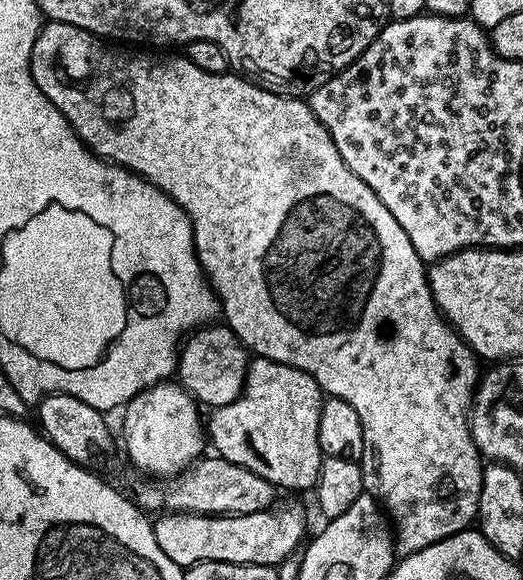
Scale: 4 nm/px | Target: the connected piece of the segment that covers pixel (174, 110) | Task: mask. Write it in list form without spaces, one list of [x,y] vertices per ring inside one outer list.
[[[52,20],[42,25],[31,48],[31,72],[43,96],[47,96],[47,100],[51,100],[51,104],[63,112],[71,128],[94,154],[155,184],[164,194],[171,196],[171,200],[175,200],[183,212],[187,212],[193,225],[197,259],[201,262],[213,293],[219,299],[223,318],[225,314],[224,321],[239,336],[242,344],[254,355],[307,372],[328,397],[347,400],[347,404],[359,412],[365,441],[365,451],[359,463],[364,493],[377,499],[382,511],[391,519],[396,553],[401,556],[414,554],[447,536],[470,529],[479,508],[483,469],[483,458],[473,443],[470,430],[470,415],[479,385],[479,359],[438,310],[437,301],[433,299],[429,287],[426,263],[421,261],[415,248],[411,248],[407,232],[399,228],[399,220],[387,212],[383,200],[379,200],[379,196],[375,196],[375,192],[371,192],[371,188],[367,188],[367,184],[363,184],[363,180],[359,180],[359,176],[347,168],[343,156],[339,156],[339,148],[335,148],[327,128],[323,128],[320,120],[313,115],[308,101],[301,99],[300,102],[297,98],[272,94],[248,82],[245,79],[248,77],[237,72],[203,72],[203,68],[195,68],[189,58],[177,52],[149,53],[141,48],[110,44],[106,39],[98,38],[83,28]]]

